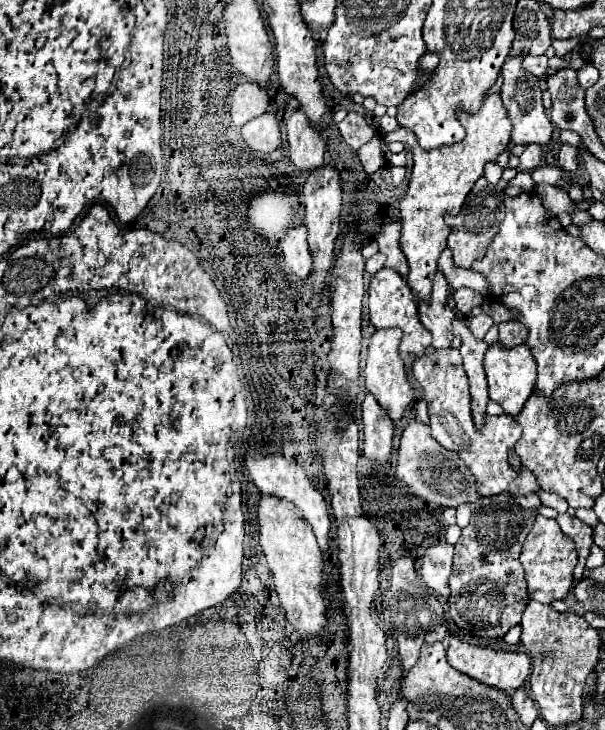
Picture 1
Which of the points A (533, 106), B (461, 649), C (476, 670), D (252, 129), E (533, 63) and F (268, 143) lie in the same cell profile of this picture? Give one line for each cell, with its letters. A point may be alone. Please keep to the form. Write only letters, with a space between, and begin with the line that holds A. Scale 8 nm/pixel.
A
B C
D F
E

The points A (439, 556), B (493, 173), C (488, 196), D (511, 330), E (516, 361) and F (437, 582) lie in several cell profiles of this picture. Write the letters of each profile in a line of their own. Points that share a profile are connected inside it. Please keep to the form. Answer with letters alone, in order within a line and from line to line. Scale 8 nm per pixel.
A F
B
C
D
E

